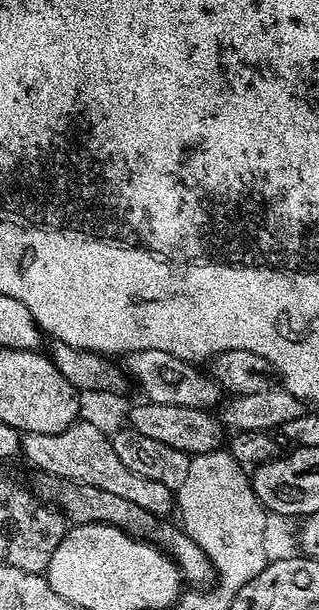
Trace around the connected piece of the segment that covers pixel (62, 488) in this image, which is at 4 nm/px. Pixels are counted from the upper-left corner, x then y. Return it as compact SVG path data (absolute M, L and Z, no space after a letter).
M41 472L33 475L33 489L39 499L53 504L57 509L66 515L67 519L74 524L96 524L97 522L110 522L114 526L120 527L133 534L135 538L144 538L147 542L154 543L160 550L165 550L178 566L183 579L191 587L206 588L215 581L216 573L214 566L210 563L209 557L204 549L196 544L185 530L175 527L172 523L166 522L165 517L144 512L144 508L131 504L129 500L124 500L121 496L116 496L112 492L104 492L104 488L92 488L92 484L80 484L79 482L69 482L67 478L58 478L54 474L44 474Z

